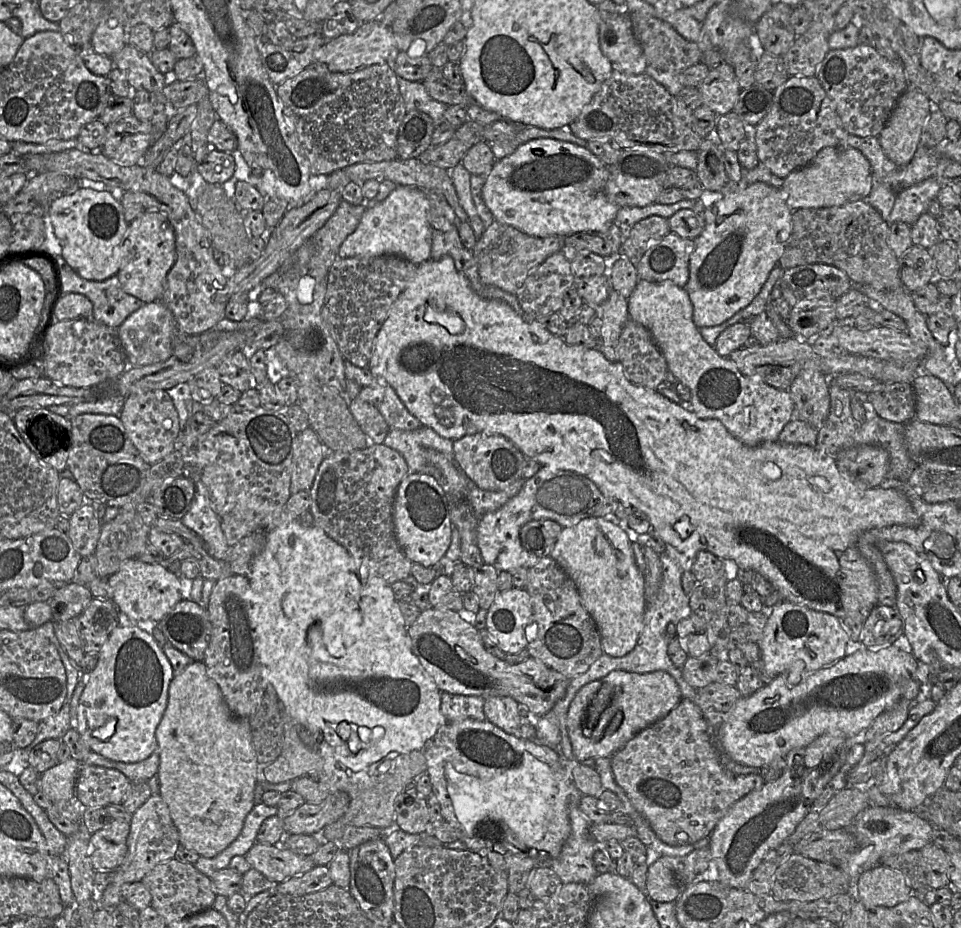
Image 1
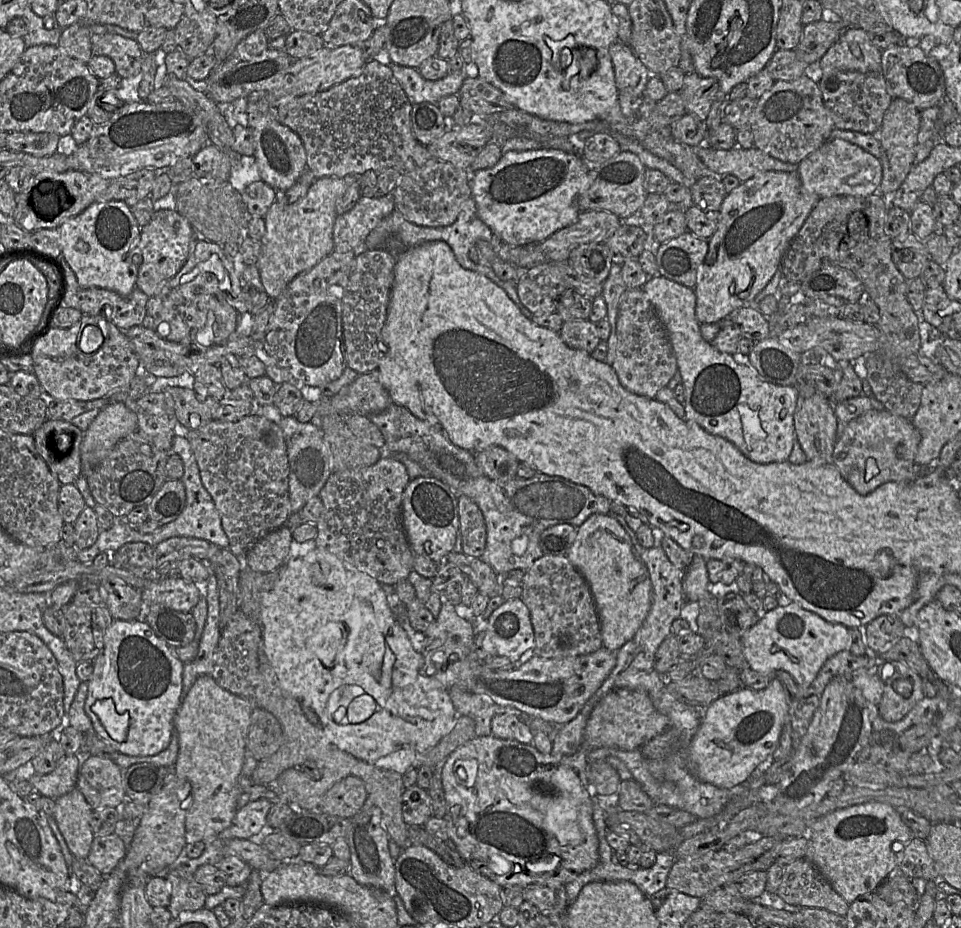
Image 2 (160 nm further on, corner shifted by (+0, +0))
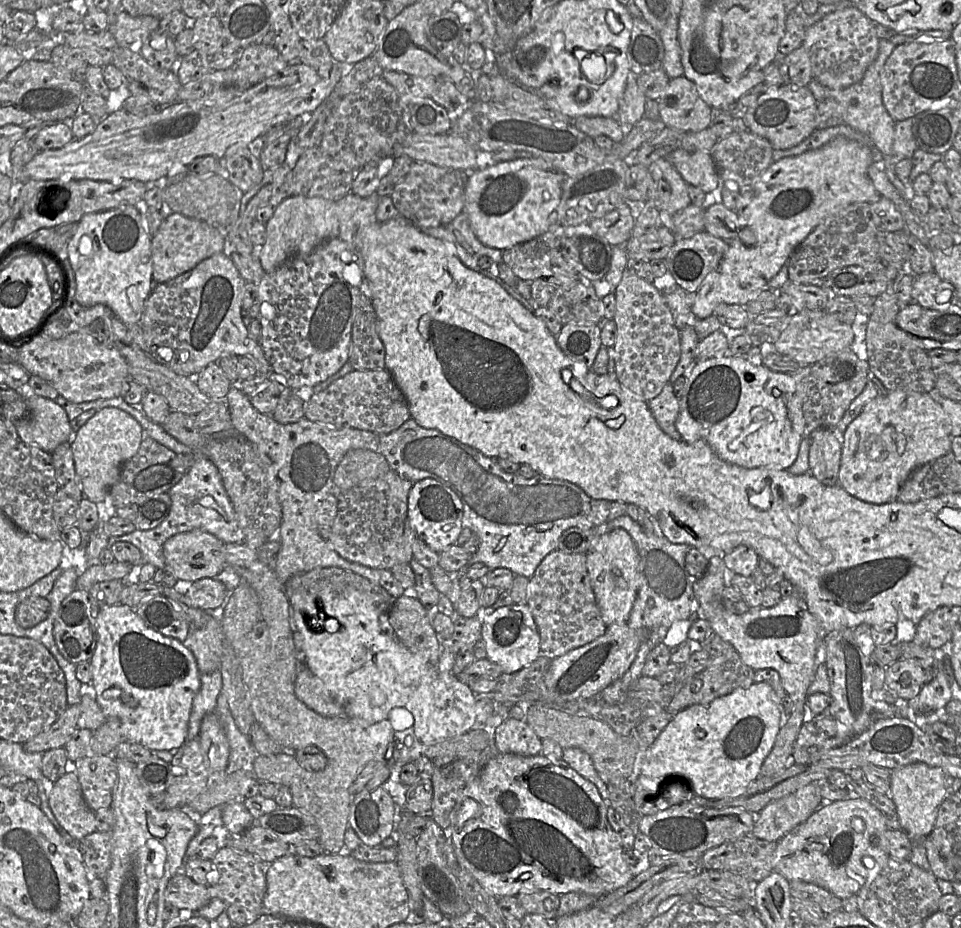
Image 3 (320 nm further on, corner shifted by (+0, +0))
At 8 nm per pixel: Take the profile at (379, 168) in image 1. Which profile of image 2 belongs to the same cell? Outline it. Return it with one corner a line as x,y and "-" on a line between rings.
360,175
343,178
316,178
307,194
293,204
271,205
264,217
265,233
260,240
261,255
257,263
262,290
276,299
287,285
299,274
309,270
334,251
333,229
336,205
346,188
356,182

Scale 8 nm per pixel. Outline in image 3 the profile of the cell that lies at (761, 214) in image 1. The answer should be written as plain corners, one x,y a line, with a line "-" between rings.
837,137
820,148
773,162
749,186
740,188
735,211
738,235
727,241
728,250
717,269
706,277
696,292
691,307
693,318
701,320
711,316
720,303
738,304
746,308
750,300
767,289
768,281
787,264
793,250
825,219
854,203
877,202
882,195
868,176
868,168
873,162
868,146

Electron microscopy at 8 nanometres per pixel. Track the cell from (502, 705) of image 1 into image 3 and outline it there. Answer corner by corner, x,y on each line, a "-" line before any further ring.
508,717
495,731
495,744
499,754
538,756
542,754
542,740
525,723

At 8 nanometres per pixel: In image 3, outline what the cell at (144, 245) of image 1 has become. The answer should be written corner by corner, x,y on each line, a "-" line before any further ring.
173,212
164,218
157,233
151,239
153,282
155,284
168,282
219,253
224,253
229,257
231,255
227,237
222,229

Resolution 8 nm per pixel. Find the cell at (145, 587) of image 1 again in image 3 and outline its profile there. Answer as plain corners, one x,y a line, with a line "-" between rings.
203,578
186,584
184,588
186,604
204,611
212,611
223,605
229,594
225,585
214,578

